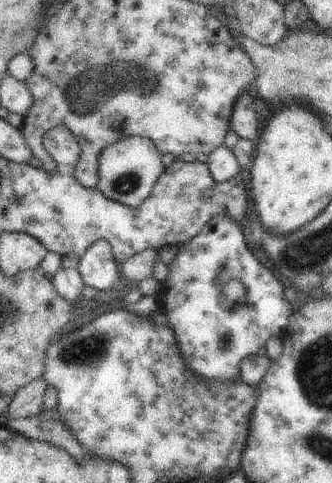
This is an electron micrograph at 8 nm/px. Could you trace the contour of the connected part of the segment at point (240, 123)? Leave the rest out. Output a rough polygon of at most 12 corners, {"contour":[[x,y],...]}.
{"contour":[[244,92],[234,104],[230,127],[240,138],[258,138],[254,97]]}

